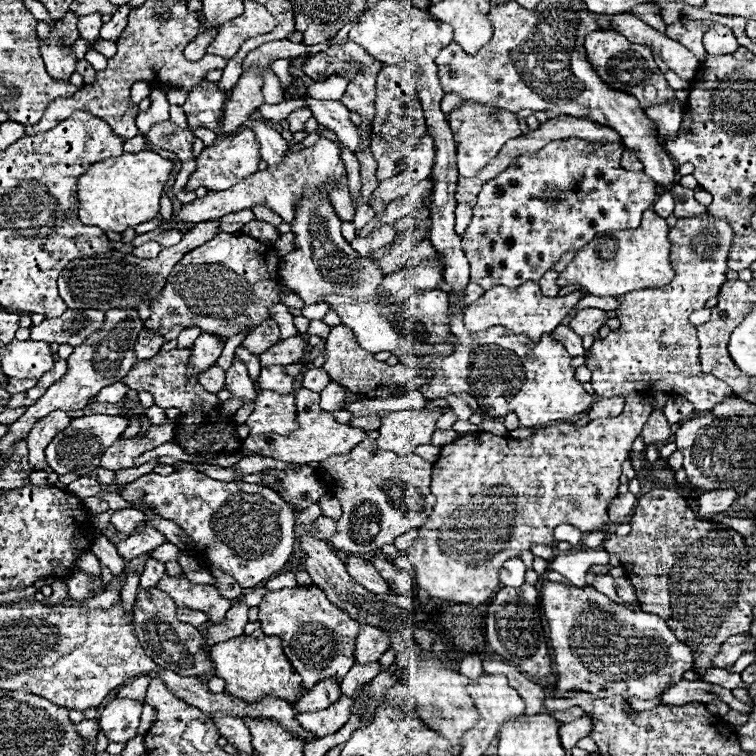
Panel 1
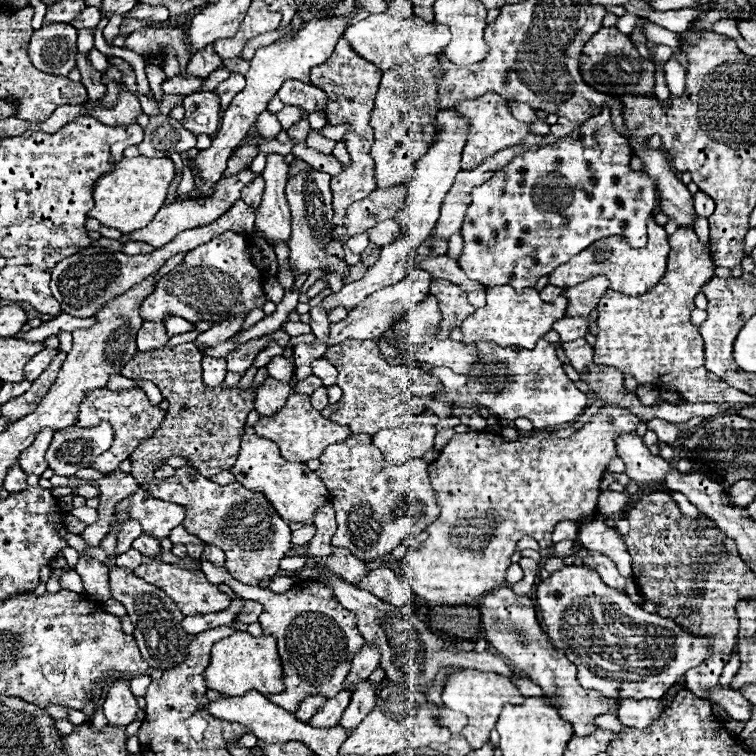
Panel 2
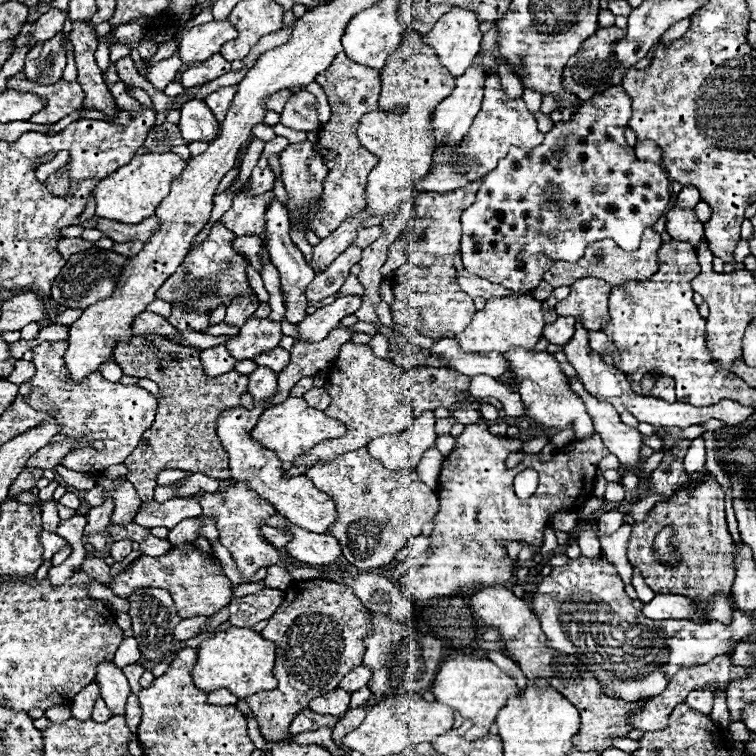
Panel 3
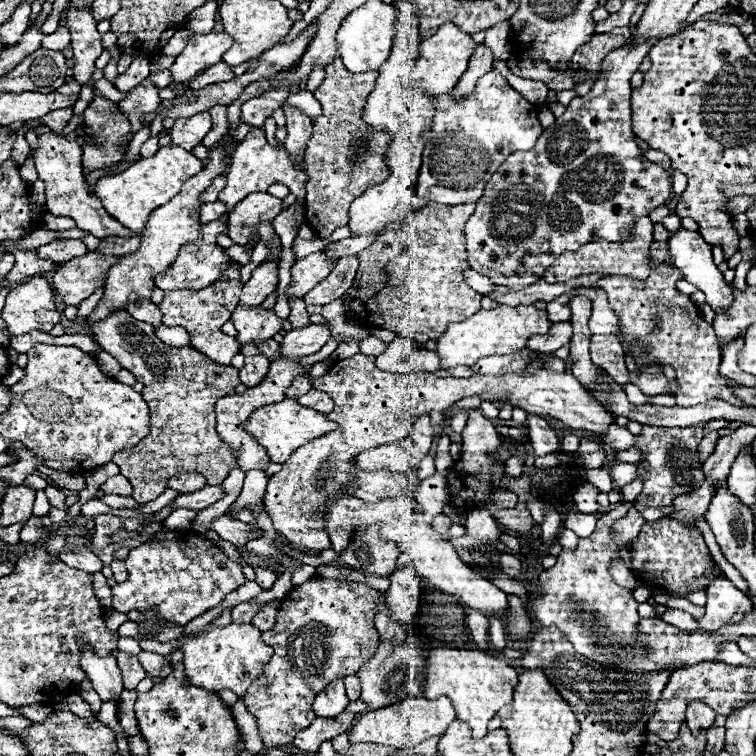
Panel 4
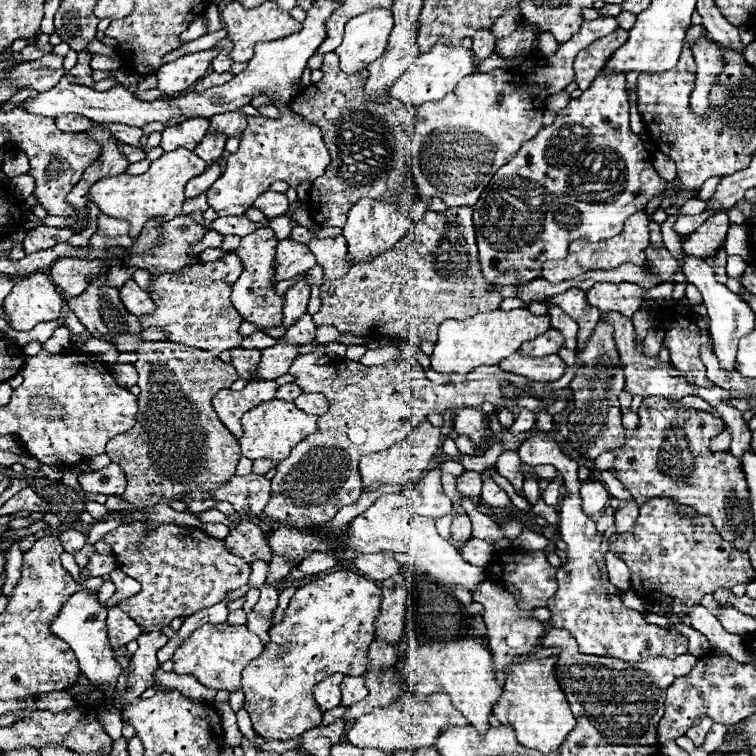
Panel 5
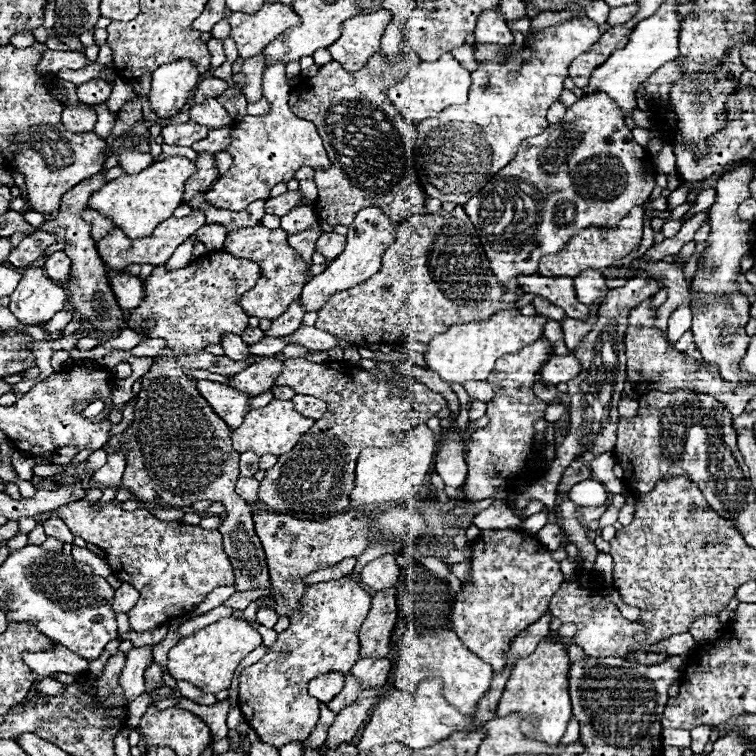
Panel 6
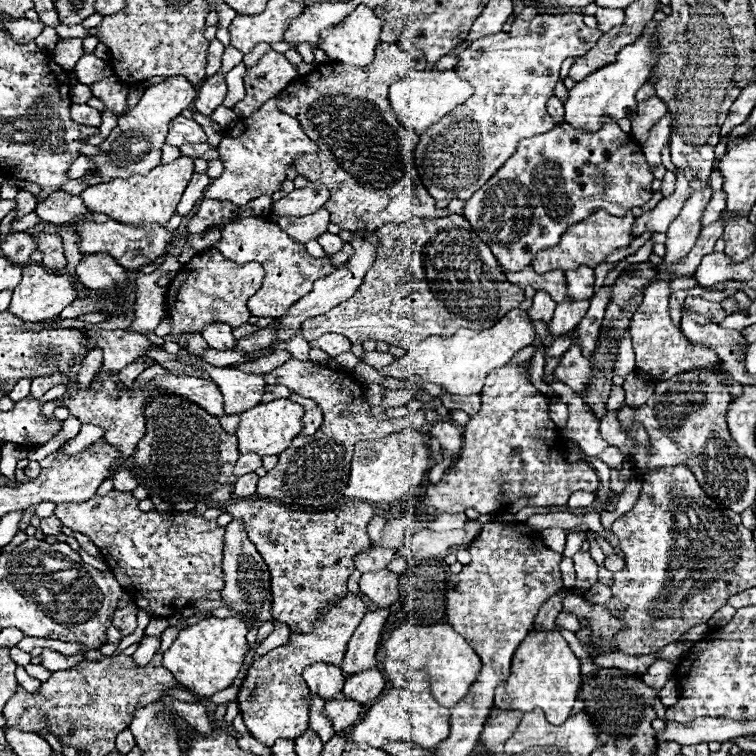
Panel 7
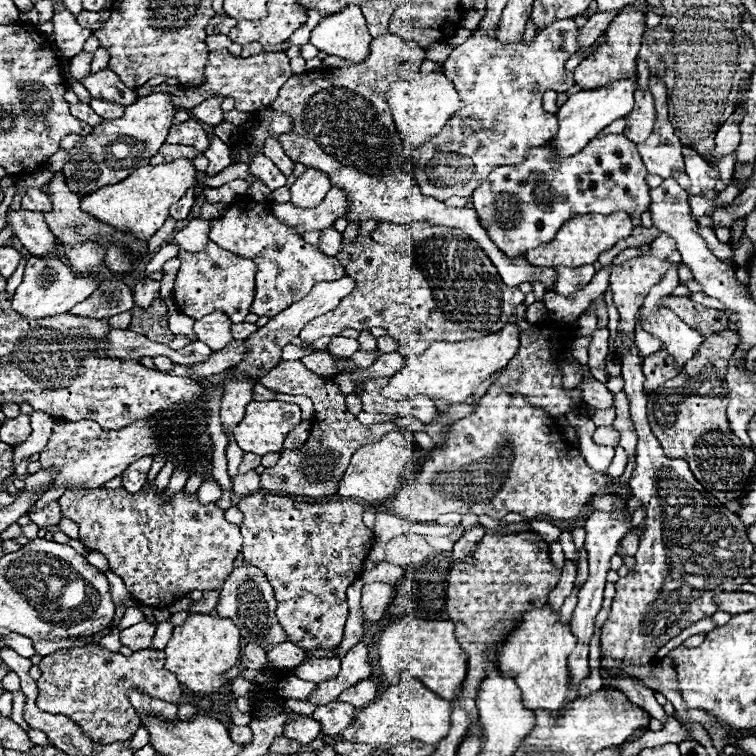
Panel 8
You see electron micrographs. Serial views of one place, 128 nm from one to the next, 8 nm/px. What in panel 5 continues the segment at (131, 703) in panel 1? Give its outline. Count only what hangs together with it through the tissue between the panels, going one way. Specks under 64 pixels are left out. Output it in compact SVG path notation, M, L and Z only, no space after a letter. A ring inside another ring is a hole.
M78 590L76 594L70 596L68 602L64 602L60 614L54 618L54 622L50 624L50 632L68 642L70 648L74 650L80 670L88 676L88 680L94 686L100 684L110 684L118 680L118 676L122 674L120 664L114 660L112 656L112 648L106 636L106 608L100 604L100 600L94 596L94 590Z

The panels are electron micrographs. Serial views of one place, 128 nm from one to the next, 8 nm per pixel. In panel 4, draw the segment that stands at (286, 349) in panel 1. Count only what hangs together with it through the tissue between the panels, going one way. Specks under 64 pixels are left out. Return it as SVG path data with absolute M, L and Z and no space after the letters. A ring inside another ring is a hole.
M116 310L116 314L108 314L104 322L96 322L92 326L92 334L96 336L96 342L104 348L104 352L112 354L120 364L130 370L138 382L144 384L142 398L148 402L150 408L150 432L144 436L136 446L128 450L118 450L112 456L112 462L120 468L120 474L126 476L132 482L132 498L138 504L146 504L156 500L164 490L166 482L182 472L198 472L202 474L208 484L222 484L230 470L236 468L236 452L222 442L216 434L216 416L214 416L214 404L218 398L232 394L234 388L240 384L238 368L234 366L216 366L216 362L208 362L204 354L194 350L192 346L168 346L154 334L154 328L132 318L126 310Z

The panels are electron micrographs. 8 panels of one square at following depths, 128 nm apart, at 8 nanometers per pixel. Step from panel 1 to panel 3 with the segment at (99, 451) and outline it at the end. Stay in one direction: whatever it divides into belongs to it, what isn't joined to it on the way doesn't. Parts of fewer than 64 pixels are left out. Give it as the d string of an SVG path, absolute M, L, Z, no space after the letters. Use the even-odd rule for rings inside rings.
M64 440L60 444L48 444L44 446L42 450L38 450L28 462L26 462L26 468L28 470L36 470L36 468L42 468L42 470L52 470L54 466L60 464L60 460L72 450L72 444L70 440Z

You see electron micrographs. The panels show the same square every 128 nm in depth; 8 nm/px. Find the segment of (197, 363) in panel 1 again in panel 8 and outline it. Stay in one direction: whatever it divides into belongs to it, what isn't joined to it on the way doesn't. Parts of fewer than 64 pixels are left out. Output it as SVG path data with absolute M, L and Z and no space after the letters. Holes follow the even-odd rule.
M332 188L318 208L312 210L300 210L292 204L272 204L272 214L280 218L280 222L286 222L292 226L298 234L304 234L308 230L324 230L334 224L336 218L346 218L350 206L350 198L340 188Z

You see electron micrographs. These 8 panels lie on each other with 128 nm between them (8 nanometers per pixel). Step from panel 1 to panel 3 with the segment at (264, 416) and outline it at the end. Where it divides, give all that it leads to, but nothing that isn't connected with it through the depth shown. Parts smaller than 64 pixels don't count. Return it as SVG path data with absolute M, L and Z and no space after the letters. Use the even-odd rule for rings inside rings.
M256 366L254 372L248 374L248 392L254 400L266 400L276 394L276 374L264 366Z

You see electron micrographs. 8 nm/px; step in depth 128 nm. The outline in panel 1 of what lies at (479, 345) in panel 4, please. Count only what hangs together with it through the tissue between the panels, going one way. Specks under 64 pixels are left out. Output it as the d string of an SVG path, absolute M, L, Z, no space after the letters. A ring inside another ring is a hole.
M526 282L516 288L494 286L486 290L486 294L480 300L464 308L464 326L468 332L488 330L490 326L504 326L512 334L524 334L532 342L538 342L544 332L552 332L560 324L560 320L578 304L578 300L580 292L572 292L568 296L544 298L538 282Z

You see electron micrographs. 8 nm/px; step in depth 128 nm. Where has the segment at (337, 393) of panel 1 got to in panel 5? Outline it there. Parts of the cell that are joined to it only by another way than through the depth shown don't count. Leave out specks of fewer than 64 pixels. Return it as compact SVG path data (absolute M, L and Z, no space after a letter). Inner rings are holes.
M300 394L294 404L304 410L306 414L316 414L322 416L328 412L328 400L322 394Z

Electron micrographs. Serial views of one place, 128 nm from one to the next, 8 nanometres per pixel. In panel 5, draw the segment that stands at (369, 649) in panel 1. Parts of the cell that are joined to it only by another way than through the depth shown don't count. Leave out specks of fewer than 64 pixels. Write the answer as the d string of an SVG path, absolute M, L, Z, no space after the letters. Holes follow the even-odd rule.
M344 676L340 690L342 690L340 698L342 706L352 706L354 702L362 700L368 694L368 688L364 686L364 676Z

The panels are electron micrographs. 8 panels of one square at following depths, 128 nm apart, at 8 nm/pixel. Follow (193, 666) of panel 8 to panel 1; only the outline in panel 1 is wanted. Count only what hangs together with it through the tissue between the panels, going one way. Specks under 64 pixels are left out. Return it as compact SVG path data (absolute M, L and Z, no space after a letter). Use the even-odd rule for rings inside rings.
M236 636L226 642L218 642L212 646L212 658L214 658L214 676L222 678L226 682L226 692L230 696L256 702L262 696L274 696L274 698L288 698L288 702L298 702L302 696L300 690L300 676L292 670L292 666L286 662L286 656L280 646L280 638L266 636L262 640L256 640L252 636Z

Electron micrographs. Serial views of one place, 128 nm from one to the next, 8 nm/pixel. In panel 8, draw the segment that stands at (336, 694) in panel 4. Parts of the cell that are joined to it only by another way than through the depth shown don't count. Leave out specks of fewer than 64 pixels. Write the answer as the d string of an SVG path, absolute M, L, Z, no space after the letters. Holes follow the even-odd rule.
M316 658L316 660L306 660L302 662L294 674L302 680L320 684L330 678L334 678L340 672L340 660L338 658Z

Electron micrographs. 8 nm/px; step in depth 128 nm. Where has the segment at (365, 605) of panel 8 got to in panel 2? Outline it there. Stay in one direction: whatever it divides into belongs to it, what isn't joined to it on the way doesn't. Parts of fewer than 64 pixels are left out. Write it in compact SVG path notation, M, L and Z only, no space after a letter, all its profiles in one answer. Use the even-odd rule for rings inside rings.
M354 434L348 442L328 446L320 456L316 474L330 494L330 504L338 522L332 544L348 548L364 562L384 558L406 538L420 534L438 518L428 464L422 458L414 458L400 466L388 464L382 452L372 446L372 436L368 434Z

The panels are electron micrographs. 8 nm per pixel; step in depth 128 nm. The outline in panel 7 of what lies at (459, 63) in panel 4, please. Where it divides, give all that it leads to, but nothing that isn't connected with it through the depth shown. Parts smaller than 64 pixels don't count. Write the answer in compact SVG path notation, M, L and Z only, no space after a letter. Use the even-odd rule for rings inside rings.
M412 70L412 74L408 74L408 78L394 82L388 90L392 110L414 134L422 134L428 126L440 122L440 118L450 114L456 106L464 104L472 94L474 94L472 86L468 82L460 80L460 76L454 70L448 70L448 72Z

